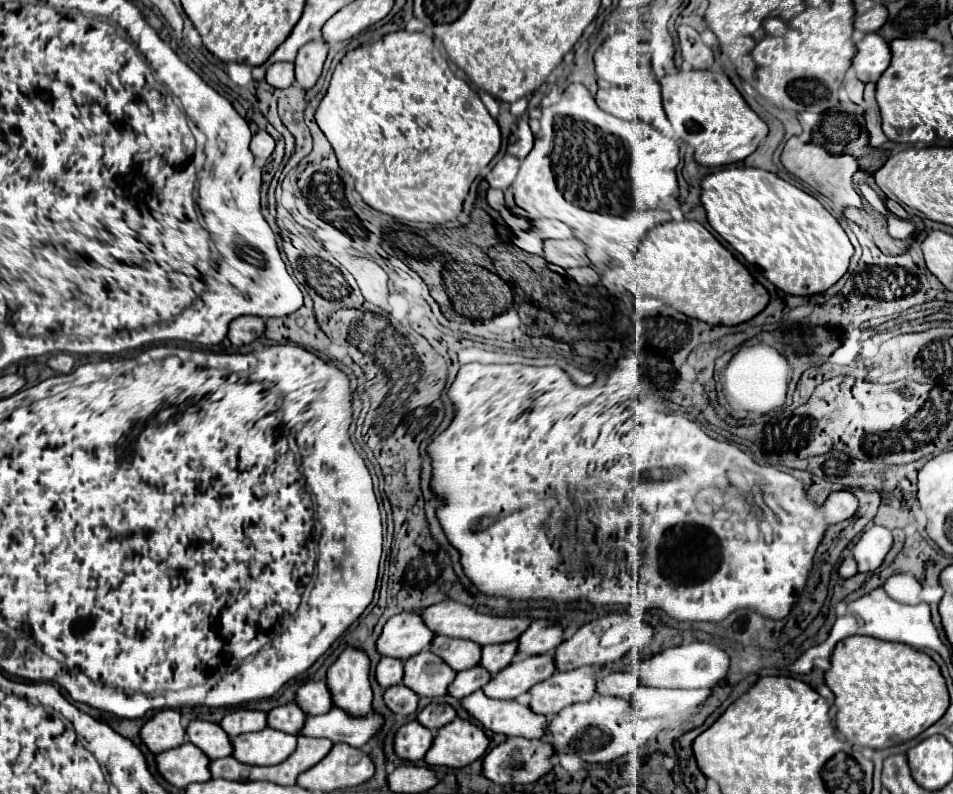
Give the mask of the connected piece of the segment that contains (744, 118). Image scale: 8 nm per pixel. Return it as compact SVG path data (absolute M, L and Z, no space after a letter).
M676 72L664 76L660 86L668 120L674 128L686 132L686 142L694 148L694 158L702 166L718 168L740 162L750 156L768 134L768 126L746 104L742 94L724 72Z

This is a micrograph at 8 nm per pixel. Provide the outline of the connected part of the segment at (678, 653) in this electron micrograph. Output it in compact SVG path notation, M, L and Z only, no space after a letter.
M692 642L676 648L668 648L652 658L652 662L638 664L638 678L642 686L658 686L658 688L714 688L728 672L730 656L706 642Z

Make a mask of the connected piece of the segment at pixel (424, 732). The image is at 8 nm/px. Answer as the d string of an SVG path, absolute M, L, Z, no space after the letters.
M412 720L396 732L394 748L402 760L416 762L426 756L432 742L434 742L434 732L422 724L418 724L418 720Z

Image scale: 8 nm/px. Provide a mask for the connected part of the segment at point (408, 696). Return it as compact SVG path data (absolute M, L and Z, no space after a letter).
M396 684L384 692L384 702L394 714L408 716L414 714L418 708L418 694L404 684Z

